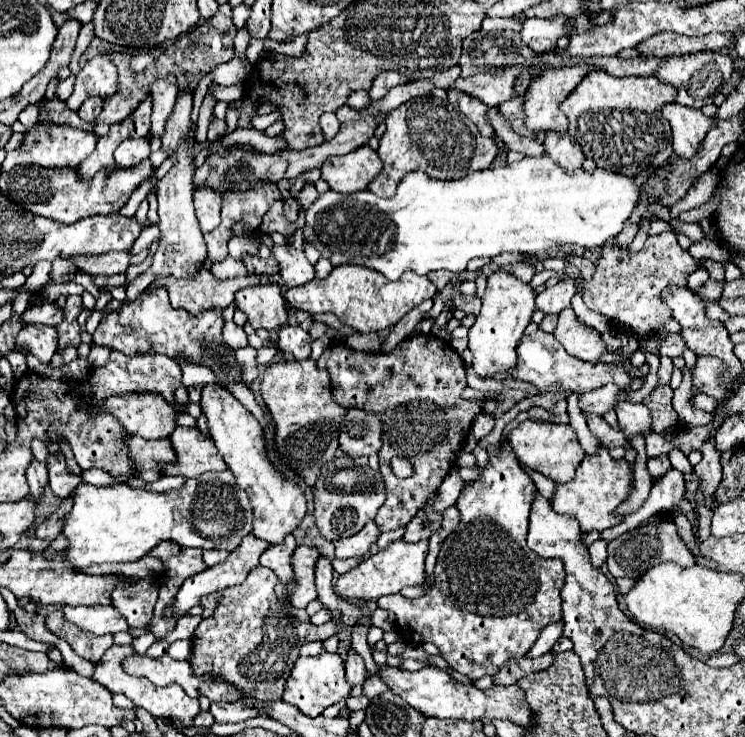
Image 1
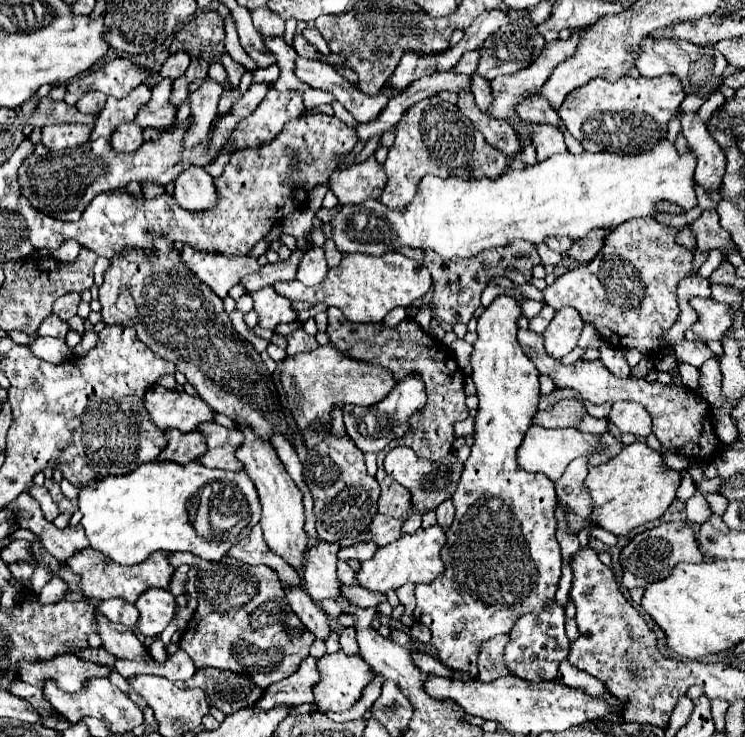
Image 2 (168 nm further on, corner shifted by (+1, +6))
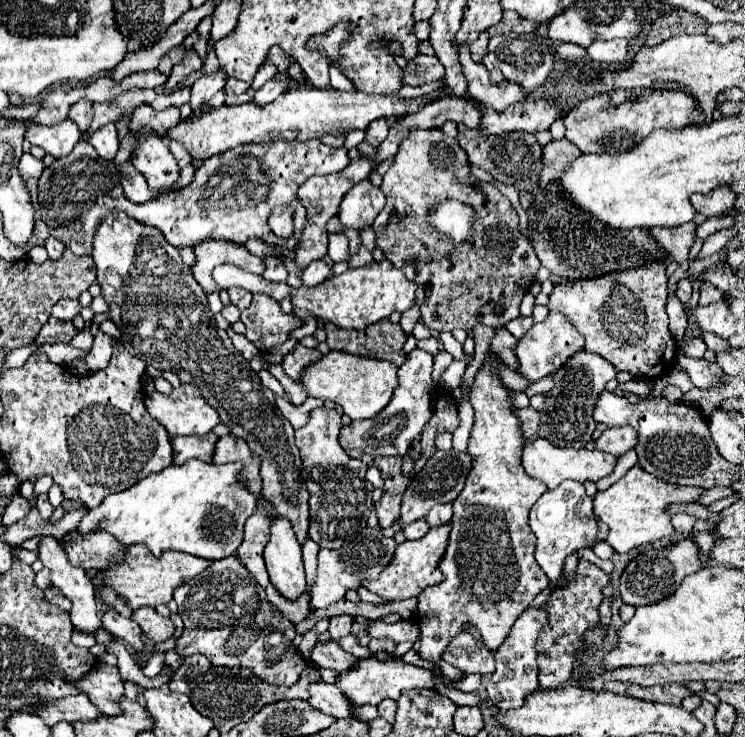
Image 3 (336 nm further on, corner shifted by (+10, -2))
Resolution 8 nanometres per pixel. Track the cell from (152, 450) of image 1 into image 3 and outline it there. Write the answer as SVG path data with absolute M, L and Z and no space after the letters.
M208 433L202 437L174 437L172 439L172 449L174 449L174 465L182 465L190 459L200 459L200 461L212 461L212 447L216 443L216 435Z

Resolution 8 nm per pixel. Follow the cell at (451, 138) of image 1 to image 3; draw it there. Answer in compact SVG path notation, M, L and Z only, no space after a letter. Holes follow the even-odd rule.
M416 129L400 143L394 163L382 177L380 189L386 195L386 207L374 219L376 245L384 251L386 259L394 263L404 275L418 285L416 305L420 307L422 321L432 331L452 331L452 329L472 329L474 325L504 327L508 321L518 317L518 307L522 297L528 293L530 283L536 277L540 261L530 247L530 243L518 231L518 215L510 201L490 183L480 181L472 175L468 155L458 145L458 139L448 137L442 129ZM440 199L458 199L476 207L476 227L472 227L474 245L472 247L452 247L448 239L440 239L426 221L426 209L430 203Z

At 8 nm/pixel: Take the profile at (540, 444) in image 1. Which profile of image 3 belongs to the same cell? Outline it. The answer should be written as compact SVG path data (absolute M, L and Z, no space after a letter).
M534 439L524 447L522 453L522 467L524 471L534 477L540 479L548 485L548 489L558 487L564 479L576 479L576 481L598 481L604 475L608 475L616 465L616 457L604 453L604 451L590 451L590 449L564 449L564 447L556 447L552 445L548 439Z

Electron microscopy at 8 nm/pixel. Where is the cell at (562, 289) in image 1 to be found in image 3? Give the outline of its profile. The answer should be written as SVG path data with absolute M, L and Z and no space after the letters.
M650 259L640 267L620 273L562 281L554 285L546 307L548 311L558 311L568 317L586 339L586 351L602 355L618 371L628 371L634 377L656 379L672 367L676 355L676 341L668 329L666 297L666 263L664 259Z

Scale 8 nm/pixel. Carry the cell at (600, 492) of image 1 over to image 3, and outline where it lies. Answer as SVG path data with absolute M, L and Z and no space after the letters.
M637 464L626 473L626 477L616 481L606 491L596 491L594 513L596 513L598 521L608 525L606 543L616 553L626 553L638 545L654 543L656 539L668 537L674 531L674 527L672 527L670 515L664 511L664 507L668 503L698 501L700 491L702 489L698 489L698 487L684 487L684 485L674 485L674 483L656 479Z

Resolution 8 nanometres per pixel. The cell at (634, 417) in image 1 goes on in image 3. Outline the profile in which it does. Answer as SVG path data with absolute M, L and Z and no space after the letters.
M608 427L596 439L596 449L612 455L624 455L628 449L634 449L638 443L638 431L632 427Z

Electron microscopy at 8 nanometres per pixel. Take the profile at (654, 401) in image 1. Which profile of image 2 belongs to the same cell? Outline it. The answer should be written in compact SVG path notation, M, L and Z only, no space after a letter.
M519 329L517 339L539 373L549 375L553 379L555 387L571 387L585 401L589 401L593 405L617 403L617 401L641 403L653 419L653 433L661 441L663 451L677 453L681 457L687 457L693 463L711 463L721 453L719 447L725 447L725 443L717 441L711 405L699 393L685 389L685 387L677 387L673 383L671 385L663 385L659 381L647 383L645 379L631 379L631 377L619 379L619 377L611 375L599 359L577 361L573 365L561 365L557 359L549 359L549 355L545 353L543 335L534 333L529 329Z

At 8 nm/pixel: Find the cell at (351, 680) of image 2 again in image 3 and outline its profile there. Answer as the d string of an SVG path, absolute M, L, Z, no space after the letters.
M360 659L356 665L352 665L350 669L338 673L336 679L336 687L348 697L350 703L358 703L358 705L378 705L382 699L390 697L390 699L398 699L402 689L436 689L442 683L442 679L438 679L432 671L428 669L420 669L402 661L374 661L374 659Z

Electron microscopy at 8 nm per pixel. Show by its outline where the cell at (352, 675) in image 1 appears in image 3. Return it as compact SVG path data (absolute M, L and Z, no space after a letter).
M338 615L338 617L332 617L328 631L330 631L330 637L334 641L340 641L340 639L350 635L350 627L352 627L352 617L350 615Z

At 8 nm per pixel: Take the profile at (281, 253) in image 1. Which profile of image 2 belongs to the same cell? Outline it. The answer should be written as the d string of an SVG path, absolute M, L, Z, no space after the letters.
M313 247L301 261L299 265L299 271L297 271L297 279L305 285L319 285L325 275L327 275L329 267L327 267L327 261L325 261L325 253L321 247Z

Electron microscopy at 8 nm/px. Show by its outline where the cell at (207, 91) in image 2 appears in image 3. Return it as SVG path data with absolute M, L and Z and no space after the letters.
M222 69L216 71L216 73L212 73L212 75L200 77L192 85L192 99L190 99L192 111L196 111L202 105L206 105L212 99L212 95L216 95L224 85L226 85L226 73Z

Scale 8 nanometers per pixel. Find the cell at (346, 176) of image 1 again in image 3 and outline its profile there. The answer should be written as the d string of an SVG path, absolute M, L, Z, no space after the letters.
M368 179L356 183L352 191L344 195L338 209L338 219L352 229L364 229L374 223L376 215L384 209L386 197L380 187L374 187Z

